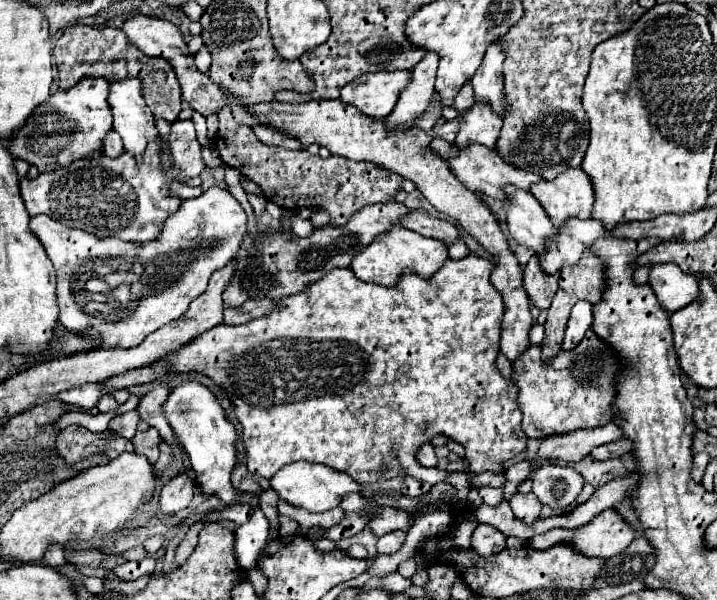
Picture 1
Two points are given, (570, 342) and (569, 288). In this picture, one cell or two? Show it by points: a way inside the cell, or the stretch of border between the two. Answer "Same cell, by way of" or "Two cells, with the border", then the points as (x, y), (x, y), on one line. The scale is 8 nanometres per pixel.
Two cells, with the border (562, 350), (563, 338), (572, 307), (578, 301), (583, 300), (591, 303), (593, 306)

